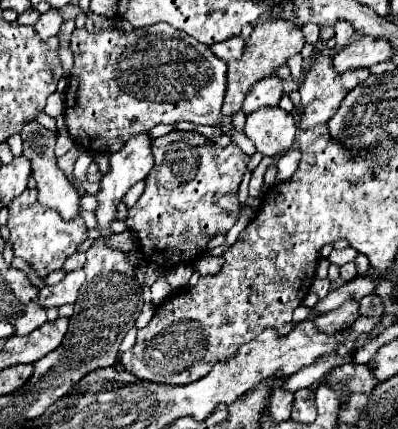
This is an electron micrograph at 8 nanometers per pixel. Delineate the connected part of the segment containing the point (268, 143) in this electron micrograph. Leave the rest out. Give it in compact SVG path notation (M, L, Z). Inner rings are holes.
M261 107L247 115L245 135L267 157L283 155L295 141L295 119L281 107Z

